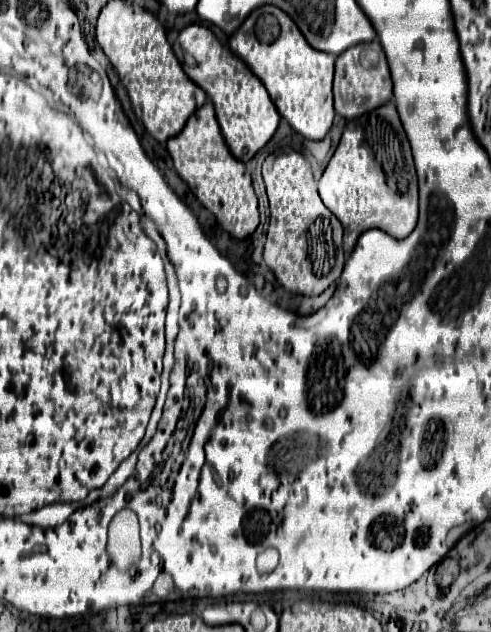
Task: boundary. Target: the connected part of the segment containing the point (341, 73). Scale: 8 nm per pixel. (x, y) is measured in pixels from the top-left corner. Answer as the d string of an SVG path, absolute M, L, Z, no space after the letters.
M379 41L359 43L355 47L349 47L345 53L337 57L333 95L335 95L335 111L345 119L355 119L391 101L393 83L391 83L391 73L389 73L389 65L385 59L385 51L381 49Z

